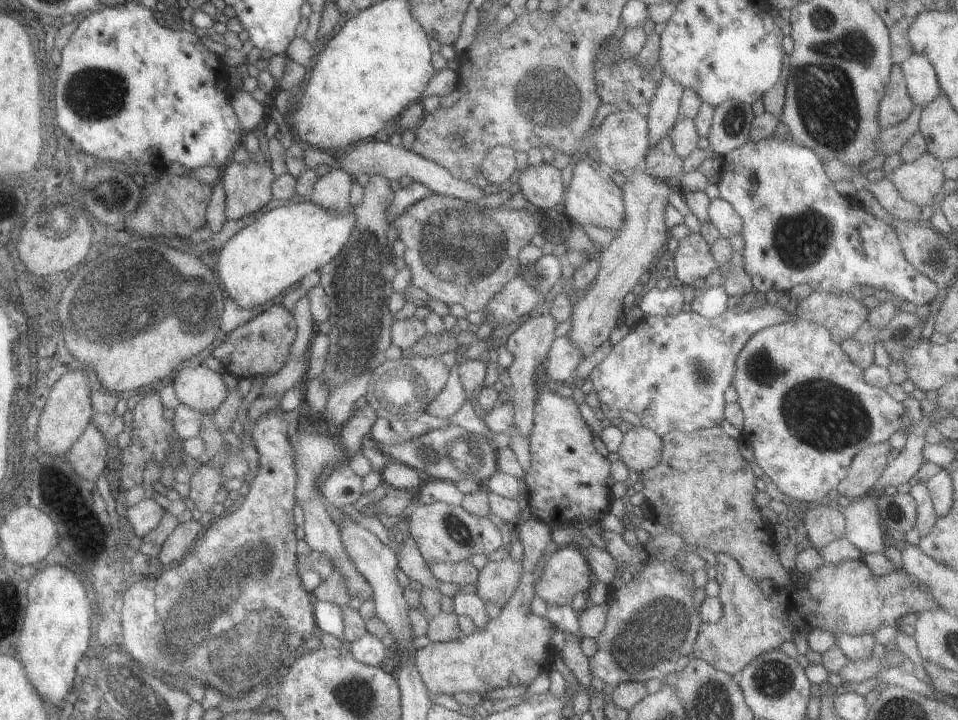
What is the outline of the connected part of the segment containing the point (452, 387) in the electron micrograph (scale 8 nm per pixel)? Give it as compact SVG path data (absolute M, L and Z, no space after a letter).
M457 364L451 366L448 372L449 375L445 385L425 408L424 413L429 414L429 416L447 419L451 414L455 414L461 408L461 404L464 404L468 398L468 395L460 386Z

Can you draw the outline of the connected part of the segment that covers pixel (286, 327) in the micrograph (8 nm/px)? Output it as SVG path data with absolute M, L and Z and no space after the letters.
M273 304L255 315L235 330L227 332L223 342L211 347L210 355L221 362L224 371L236 378L252 380L254 376L265 377L277 373L287 360L289 346L296 336L293 316L282 305Z

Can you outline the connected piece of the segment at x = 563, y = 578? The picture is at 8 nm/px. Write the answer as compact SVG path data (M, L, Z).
M559 547L544 561L539 578L534 580L534 597L541 598L546 606L570 604L577 592L587 592L593 580L580 549Z

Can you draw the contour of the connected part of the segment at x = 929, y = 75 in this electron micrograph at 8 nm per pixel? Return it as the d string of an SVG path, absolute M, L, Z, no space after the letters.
M912 52L898 65L913 105L926 106L940 94L933 66L923 54Z

